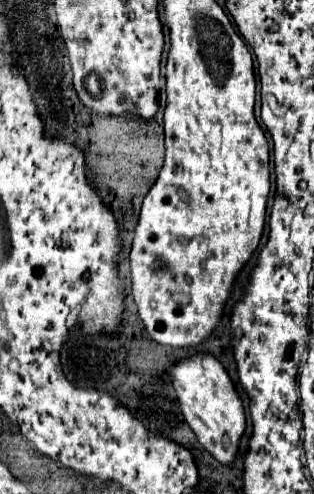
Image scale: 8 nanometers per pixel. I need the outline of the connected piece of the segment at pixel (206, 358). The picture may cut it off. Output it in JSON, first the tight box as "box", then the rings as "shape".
{"box":[172,355,246,465],"shape":[[[194,355],[172,367],[172,385],[186,423],[196,433],[200,445],[222,465],[232,465],[240,439],[246,429],[244,405],[230,381],[226,369],[212,355]]]}

